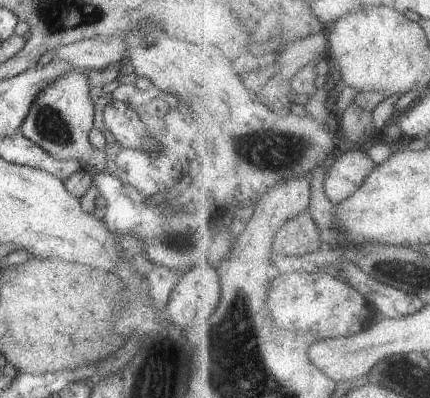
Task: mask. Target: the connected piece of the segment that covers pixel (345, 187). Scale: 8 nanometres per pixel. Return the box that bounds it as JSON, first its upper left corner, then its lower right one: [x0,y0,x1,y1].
[327,149,379,205]

